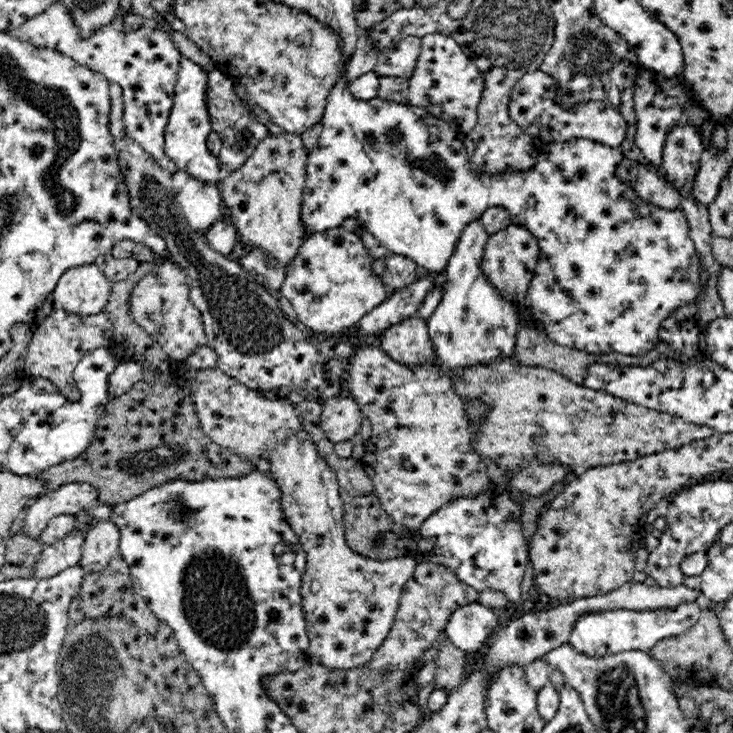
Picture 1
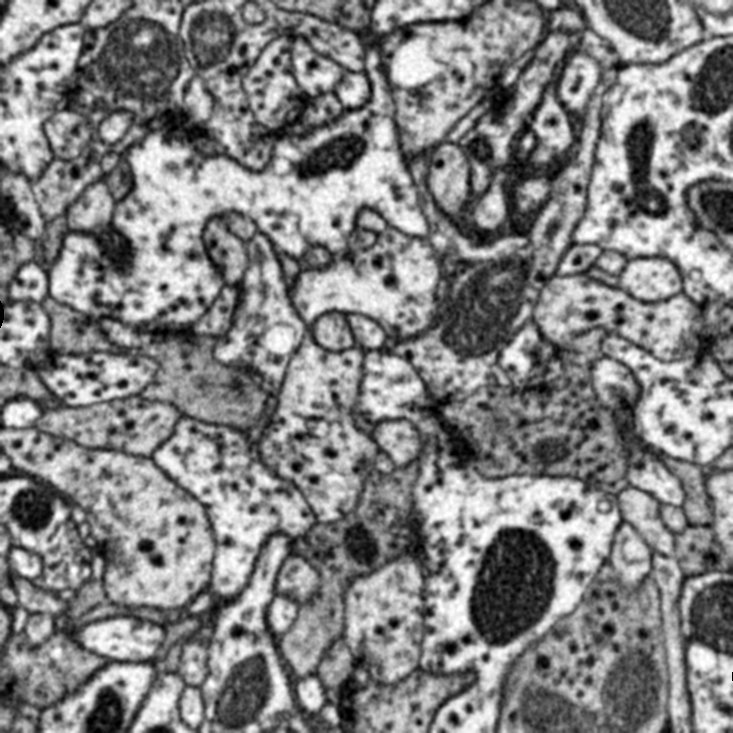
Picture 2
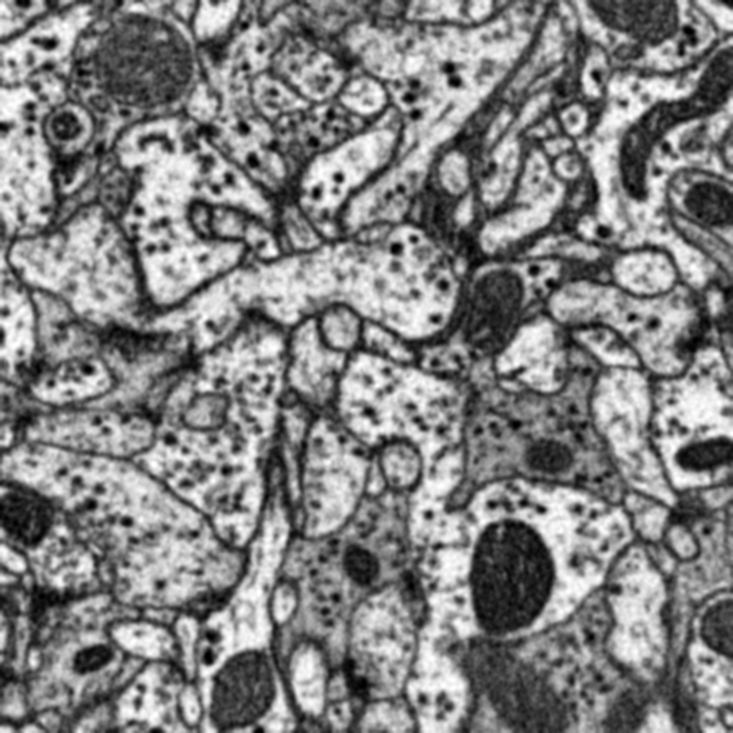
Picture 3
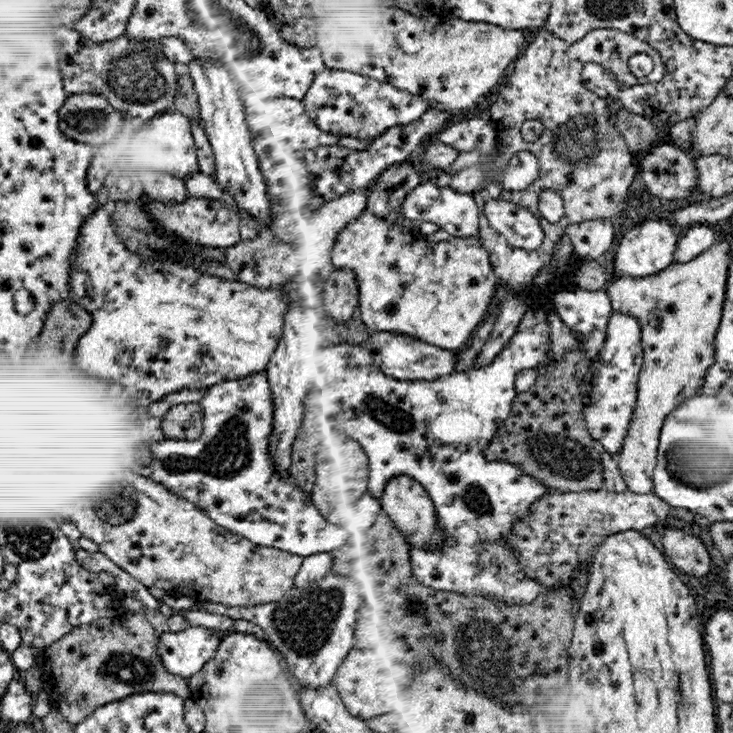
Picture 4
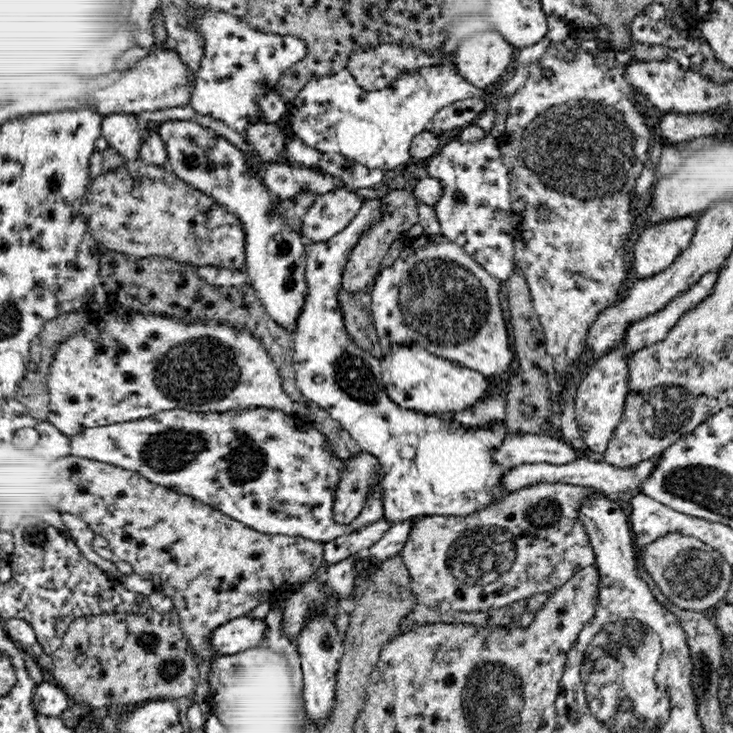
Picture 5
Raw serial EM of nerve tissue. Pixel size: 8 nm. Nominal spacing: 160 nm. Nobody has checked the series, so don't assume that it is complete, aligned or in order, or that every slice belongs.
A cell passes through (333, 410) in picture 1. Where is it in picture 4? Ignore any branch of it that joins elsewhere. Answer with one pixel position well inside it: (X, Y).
(405, 501)

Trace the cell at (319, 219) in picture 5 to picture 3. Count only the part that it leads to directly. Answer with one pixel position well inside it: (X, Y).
(406, 283)

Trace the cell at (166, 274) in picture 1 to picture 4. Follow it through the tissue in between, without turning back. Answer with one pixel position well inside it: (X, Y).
(680, 310)

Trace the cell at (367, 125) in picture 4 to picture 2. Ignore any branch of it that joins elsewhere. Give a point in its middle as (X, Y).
(354, 90)

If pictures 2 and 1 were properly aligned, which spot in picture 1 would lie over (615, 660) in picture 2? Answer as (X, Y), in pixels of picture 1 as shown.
(114, 668)

